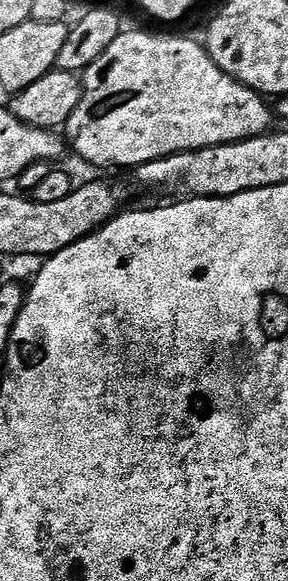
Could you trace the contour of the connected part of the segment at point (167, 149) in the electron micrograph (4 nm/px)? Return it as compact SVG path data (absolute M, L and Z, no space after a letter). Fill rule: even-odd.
M123 31L119 39L115 39L115 43L111 43L111 47L107 47L107 51L103 51L103 55L99 55L99 59L85 69L79 107L71 111L71 119L63 129L69 132L67 141L71 149L87 164L98 165L101 169L133 171L137 166L161 157L245 141L270 132L271 105L268 103L262 94L248 89L222 71L200 40Z

